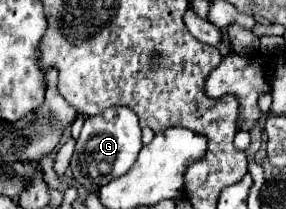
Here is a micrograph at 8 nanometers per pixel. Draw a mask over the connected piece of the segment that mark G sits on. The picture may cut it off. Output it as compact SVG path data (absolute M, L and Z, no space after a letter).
M114 106L96 116L86 118L80 138L76 140L70 170L78 184L86 186L92 192L98 192L104 184L124 176L134 166L140 148L142 148L142 130L136 112L132 112L128 106Z

